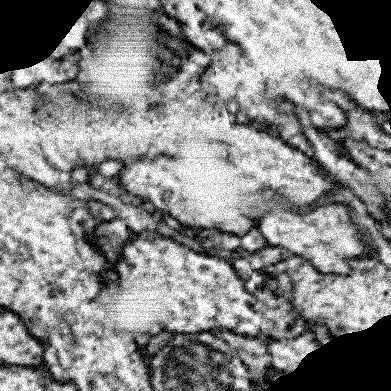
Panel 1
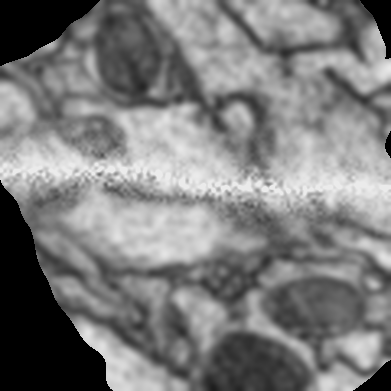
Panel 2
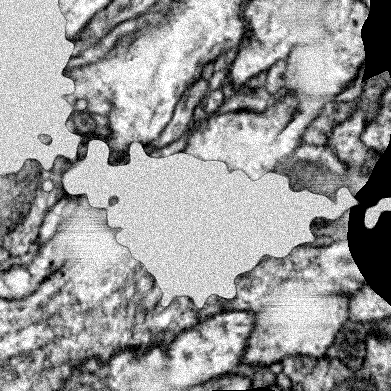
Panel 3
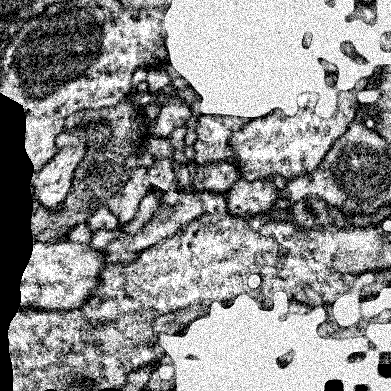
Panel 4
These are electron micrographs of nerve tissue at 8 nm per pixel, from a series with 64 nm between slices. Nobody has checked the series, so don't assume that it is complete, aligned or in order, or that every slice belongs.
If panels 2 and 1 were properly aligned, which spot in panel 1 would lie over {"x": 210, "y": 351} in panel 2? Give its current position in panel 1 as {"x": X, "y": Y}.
{"x": 186, "y": 77}

